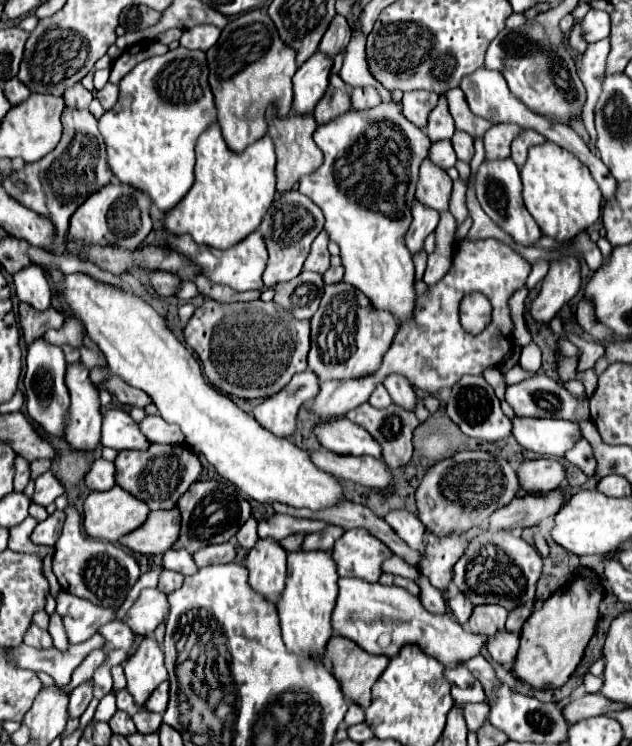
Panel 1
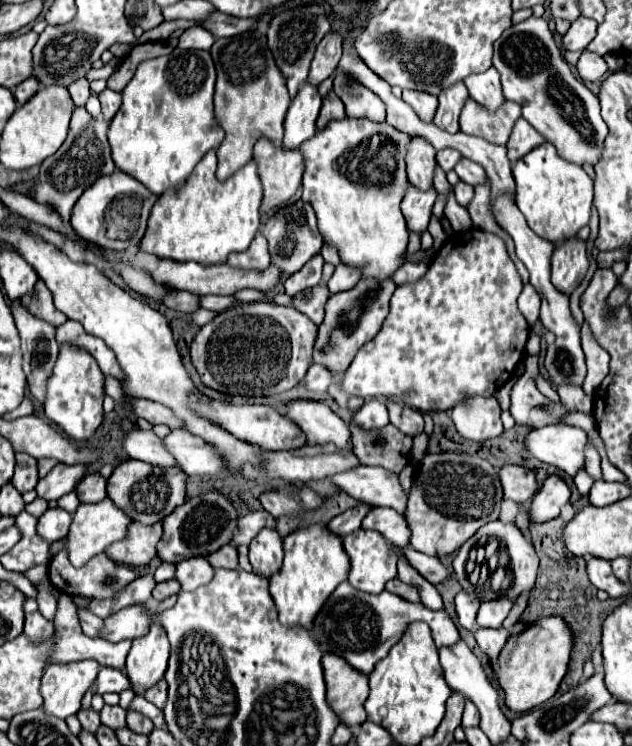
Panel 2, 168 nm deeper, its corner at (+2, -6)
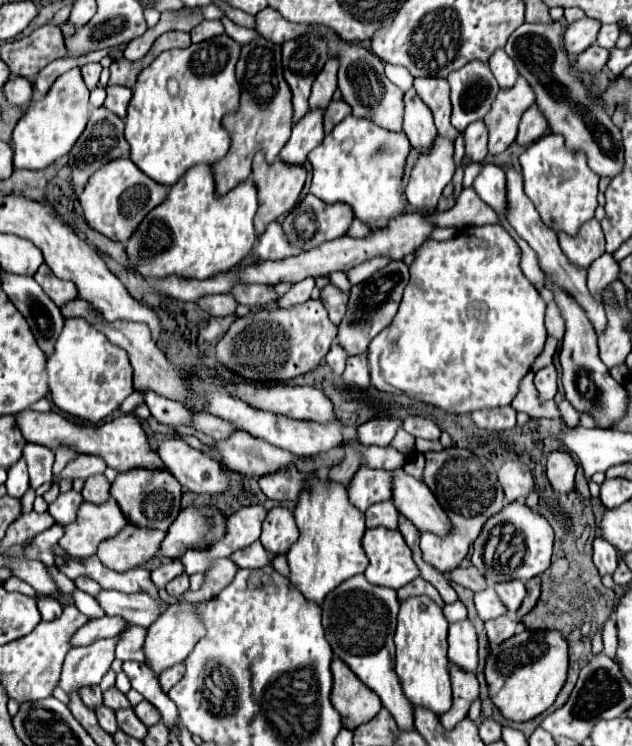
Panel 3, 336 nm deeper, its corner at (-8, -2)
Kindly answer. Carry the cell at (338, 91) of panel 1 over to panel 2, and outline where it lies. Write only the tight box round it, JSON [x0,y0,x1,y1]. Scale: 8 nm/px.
[316,90,344,130]

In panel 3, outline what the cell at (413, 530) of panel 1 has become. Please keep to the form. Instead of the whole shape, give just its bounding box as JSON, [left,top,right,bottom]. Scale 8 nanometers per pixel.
[366,502,398,528]

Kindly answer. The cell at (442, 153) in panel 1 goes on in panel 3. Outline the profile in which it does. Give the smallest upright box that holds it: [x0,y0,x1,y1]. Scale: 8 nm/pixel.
[466,120,488,162]

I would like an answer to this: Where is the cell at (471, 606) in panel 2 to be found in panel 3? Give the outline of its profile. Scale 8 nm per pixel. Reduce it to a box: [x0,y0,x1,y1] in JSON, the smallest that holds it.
[474,586,506,620]

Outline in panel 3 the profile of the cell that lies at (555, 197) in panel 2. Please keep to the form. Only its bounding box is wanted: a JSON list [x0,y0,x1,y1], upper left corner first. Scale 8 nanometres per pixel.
[520,134,598,234]

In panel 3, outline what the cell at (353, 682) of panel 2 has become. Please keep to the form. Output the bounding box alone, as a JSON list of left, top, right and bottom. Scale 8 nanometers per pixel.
[330,658,382,730]

